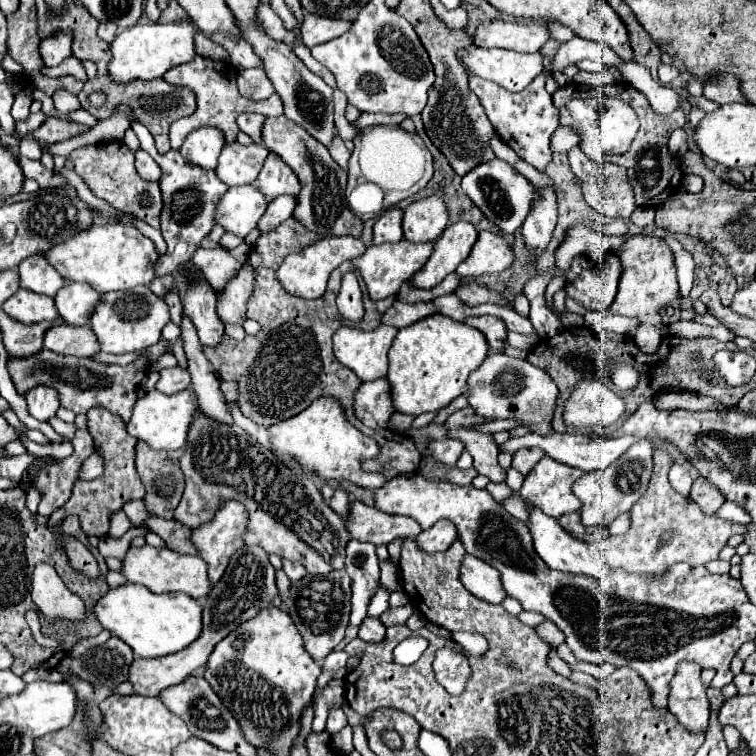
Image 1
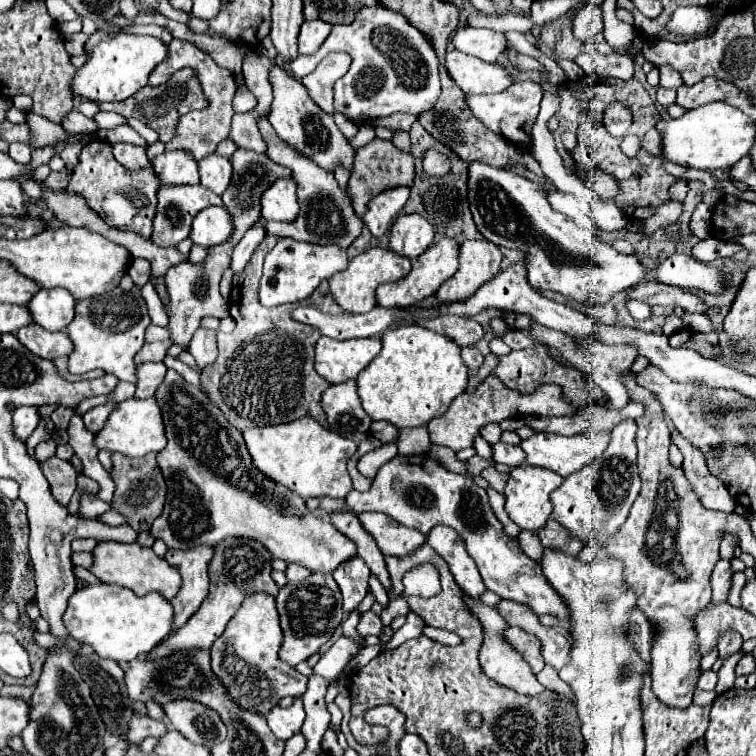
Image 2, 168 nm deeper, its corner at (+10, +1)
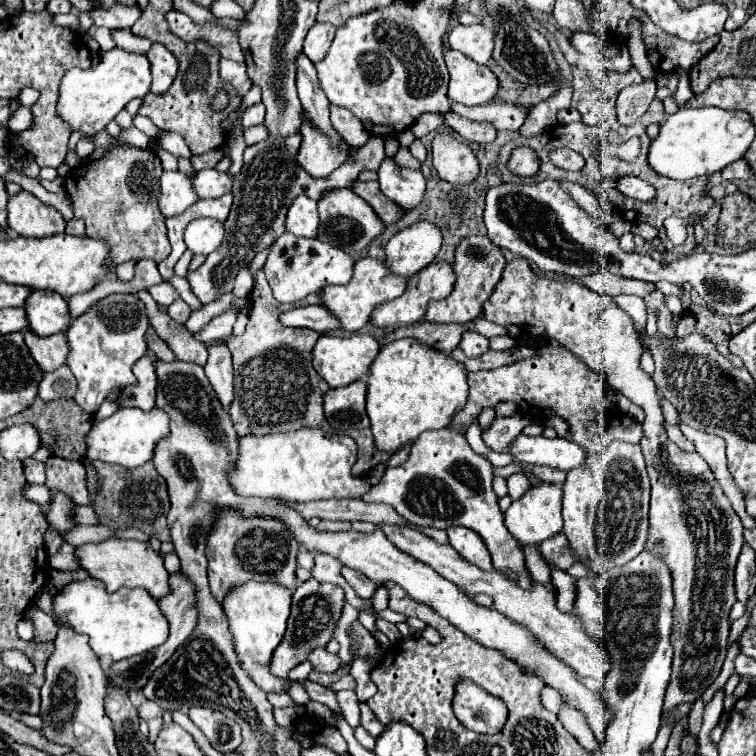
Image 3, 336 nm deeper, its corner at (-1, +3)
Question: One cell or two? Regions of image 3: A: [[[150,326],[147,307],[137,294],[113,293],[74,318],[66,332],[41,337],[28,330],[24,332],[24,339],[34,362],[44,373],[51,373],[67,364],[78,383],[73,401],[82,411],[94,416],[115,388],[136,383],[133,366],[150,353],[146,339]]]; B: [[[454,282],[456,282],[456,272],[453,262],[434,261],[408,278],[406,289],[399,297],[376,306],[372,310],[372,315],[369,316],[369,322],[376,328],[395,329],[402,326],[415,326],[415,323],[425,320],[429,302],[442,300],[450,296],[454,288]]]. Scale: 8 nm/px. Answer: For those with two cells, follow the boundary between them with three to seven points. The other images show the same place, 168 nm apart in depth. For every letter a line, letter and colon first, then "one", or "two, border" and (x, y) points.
A: two, border (65, 332), (64, 335), (67, 338), (68, 346), (68, 354), (64, 360), (65, 363)
B: one

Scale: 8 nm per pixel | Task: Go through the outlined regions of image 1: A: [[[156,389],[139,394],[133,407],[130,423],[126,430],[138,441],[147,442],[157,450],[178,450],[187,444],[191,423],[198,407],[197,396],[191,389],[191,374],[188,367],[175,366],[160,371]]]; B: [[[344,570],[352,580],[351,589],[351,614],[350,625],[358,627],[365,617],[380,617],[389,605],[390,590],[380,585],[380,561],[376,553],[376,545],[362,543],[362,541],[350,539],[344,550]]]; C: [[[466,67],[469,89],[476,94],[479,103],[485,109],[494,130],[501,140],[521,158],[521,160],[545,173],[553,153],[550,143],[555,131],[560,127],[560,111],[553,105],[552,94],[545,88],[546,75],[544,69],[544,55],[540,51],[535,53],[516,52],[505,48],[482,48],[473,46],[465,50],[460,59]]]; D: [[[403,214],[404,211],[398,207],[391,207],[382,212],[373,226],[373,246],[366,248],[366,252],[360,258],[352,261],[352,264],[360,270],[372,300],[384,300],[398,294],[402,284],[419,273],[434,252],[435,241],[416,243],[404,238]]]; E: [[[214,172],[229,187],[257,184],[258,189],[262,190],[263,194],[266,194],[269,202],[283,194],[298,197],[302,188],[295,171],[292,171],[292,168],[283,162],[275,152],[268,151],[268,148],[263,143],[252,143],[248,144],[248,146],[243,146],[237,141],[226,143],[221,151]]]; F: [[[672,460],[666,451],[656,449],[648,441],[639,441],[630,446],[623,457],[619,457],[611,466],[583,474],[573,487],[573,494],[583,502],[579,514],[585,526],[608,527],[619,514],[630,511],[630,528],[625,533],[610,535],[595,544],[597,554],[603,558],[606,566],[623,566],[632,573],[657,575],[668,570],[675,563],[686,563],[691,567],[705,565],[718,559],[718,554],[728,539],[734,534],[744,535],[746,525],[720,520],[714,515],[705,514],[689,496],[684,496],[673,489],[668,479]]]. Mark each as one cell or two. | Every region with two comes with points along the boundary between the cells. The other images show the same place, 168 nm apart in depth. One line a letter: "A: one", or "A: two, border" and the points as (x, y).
A: two, border (190, 388), (181, 389), (169, 394), (155, 389)
B: two, border (379, 584), (369, 600), (367, 606), (368, 615)
C: two, border (466, 69), (470, 69), (481, 77), (494, 81), (511, 91), (519, 91), (544, 70)
D: two, border (403, 238), (393, 242), (373, 245)
E: two, border (268, 151), (257, 174), (256, 183)
F: two, border (655, 448), (652, 453), (653, 467), (648, 485), (630, 507), (630, 510)

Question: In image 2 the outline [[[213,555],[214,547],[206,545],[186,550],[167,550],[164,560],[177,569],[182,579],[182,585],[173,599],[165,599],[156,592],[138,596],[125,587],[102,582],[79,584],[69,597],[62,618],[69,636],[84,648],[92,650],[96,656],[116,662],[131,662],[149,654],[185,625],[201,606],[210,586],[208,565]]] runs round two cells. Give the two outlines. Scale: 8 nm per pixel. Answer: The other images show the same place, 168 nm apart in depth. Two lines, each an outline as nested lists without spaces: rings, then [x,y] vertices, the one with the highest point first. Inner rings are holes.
[[[206,545],[186,550],[167,550],[164,560],[177,569],[182,579],[177,596],[168,599],[174,611],[170,636],[190,620],[208,594],[208,565],[213,555],[214,547]]]
[[[102,582],[79,584],[68,599],[64,625],[75,641],[104,659],[131,662],[149,654],[170,636],[173,607],[160,593],[135,595],[130,589]]]

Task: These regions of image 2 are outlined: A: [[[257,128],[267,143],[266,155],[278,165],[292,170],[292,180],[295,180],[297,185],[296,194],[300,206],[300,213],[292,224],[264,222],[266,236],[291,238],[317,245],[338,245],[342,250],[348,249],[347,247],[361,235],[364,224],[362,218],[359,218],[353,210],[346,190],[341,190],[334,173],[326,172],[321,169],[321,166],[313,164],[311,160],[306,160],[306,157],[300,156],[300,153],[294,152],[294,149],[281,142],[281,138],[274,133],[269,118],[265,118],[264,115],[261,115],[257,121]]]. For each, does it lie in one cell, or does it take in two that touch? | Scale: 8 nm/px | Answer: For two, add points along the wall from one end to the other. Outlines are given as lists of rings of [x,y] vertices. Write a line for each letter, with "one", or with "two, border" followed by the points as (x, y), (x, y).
A: one

